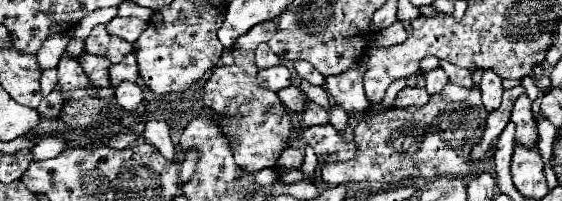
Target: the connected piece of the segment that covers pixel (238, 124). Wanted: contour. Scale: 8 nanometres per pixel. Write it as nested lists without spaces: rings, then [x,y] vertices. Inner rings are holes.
[[[266,21],[252,27],[248,33],[236,39],[232,45],[234,65],[232,67],[216,67],[212,77],[204,85],[202,105],[210,111],[218,121],[222,121],[222,133],[232,145],[234,159],[238,167],[244,171],[260,171],[266,167],[274,167],[282,153],[282,145],[288,141],[292,133],[292,119],[275,92],[268,91],[256,83],[256,63],[254,51],[260,43],[268,41],[276,33],[276,23]]]

